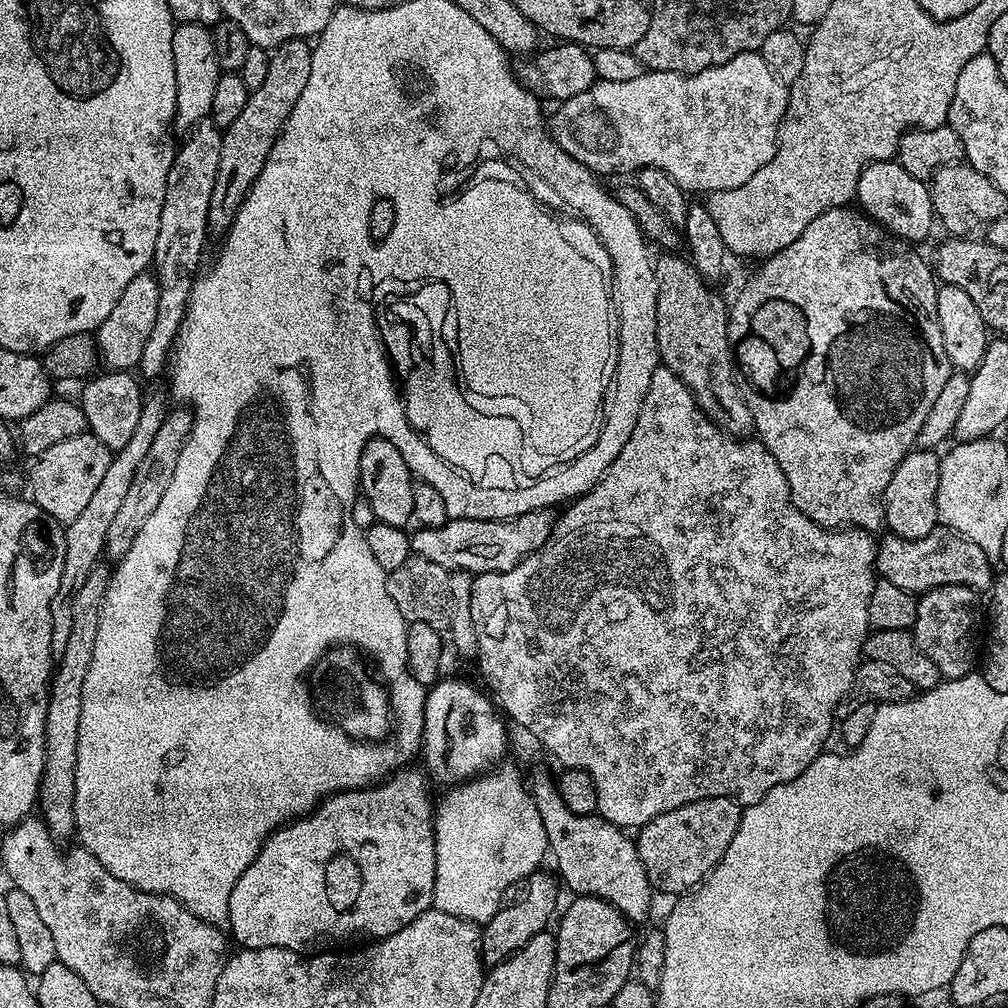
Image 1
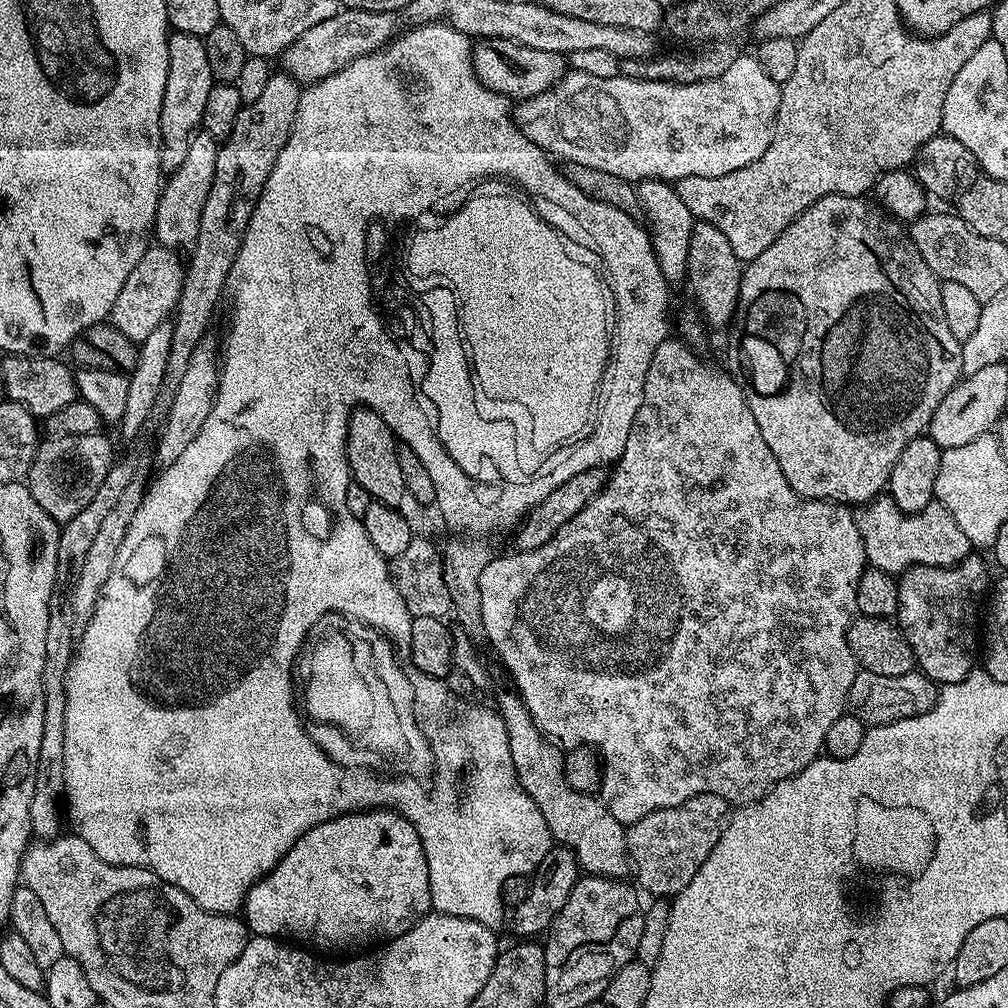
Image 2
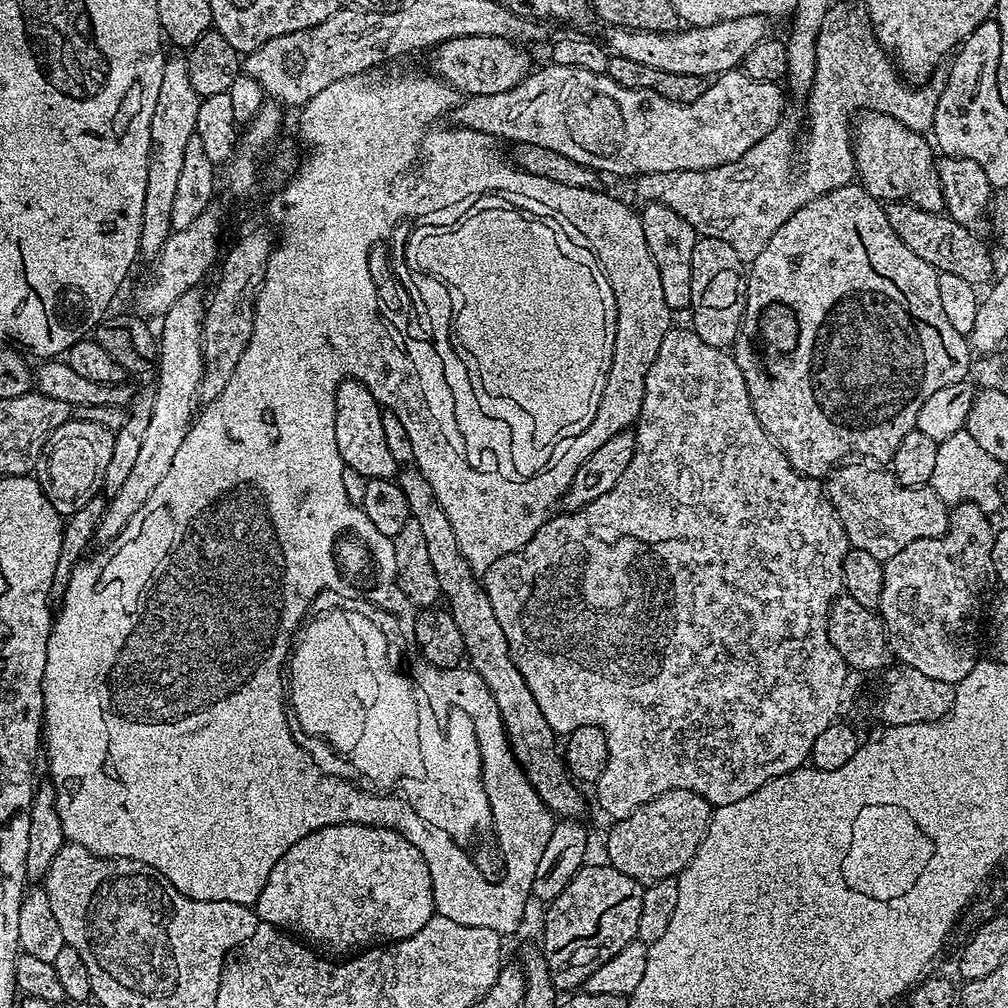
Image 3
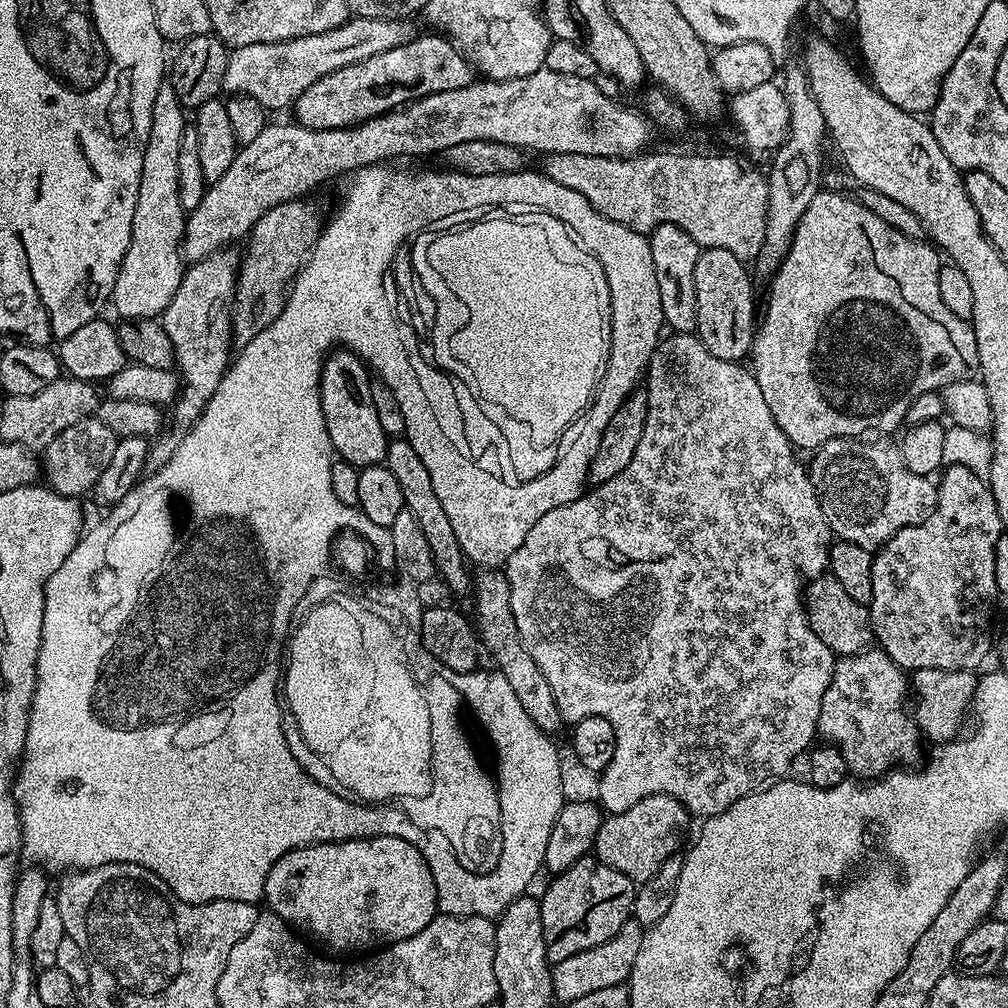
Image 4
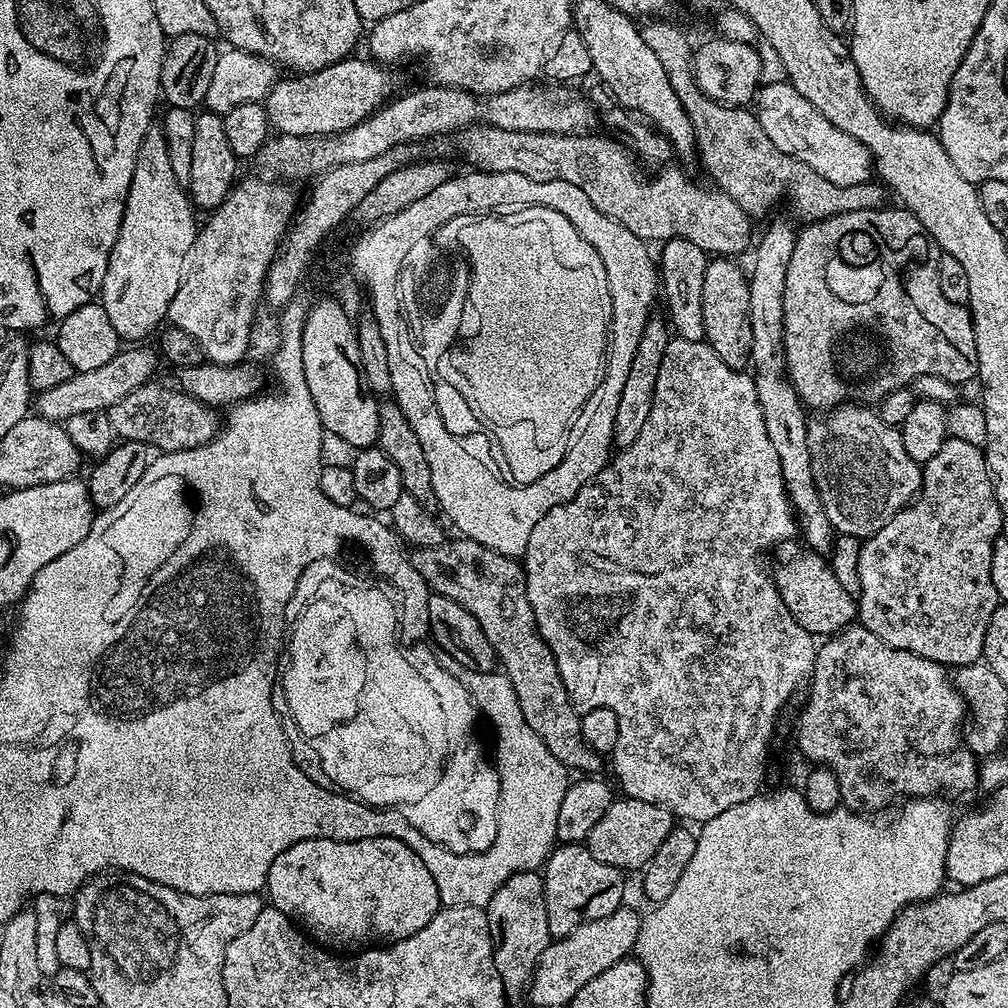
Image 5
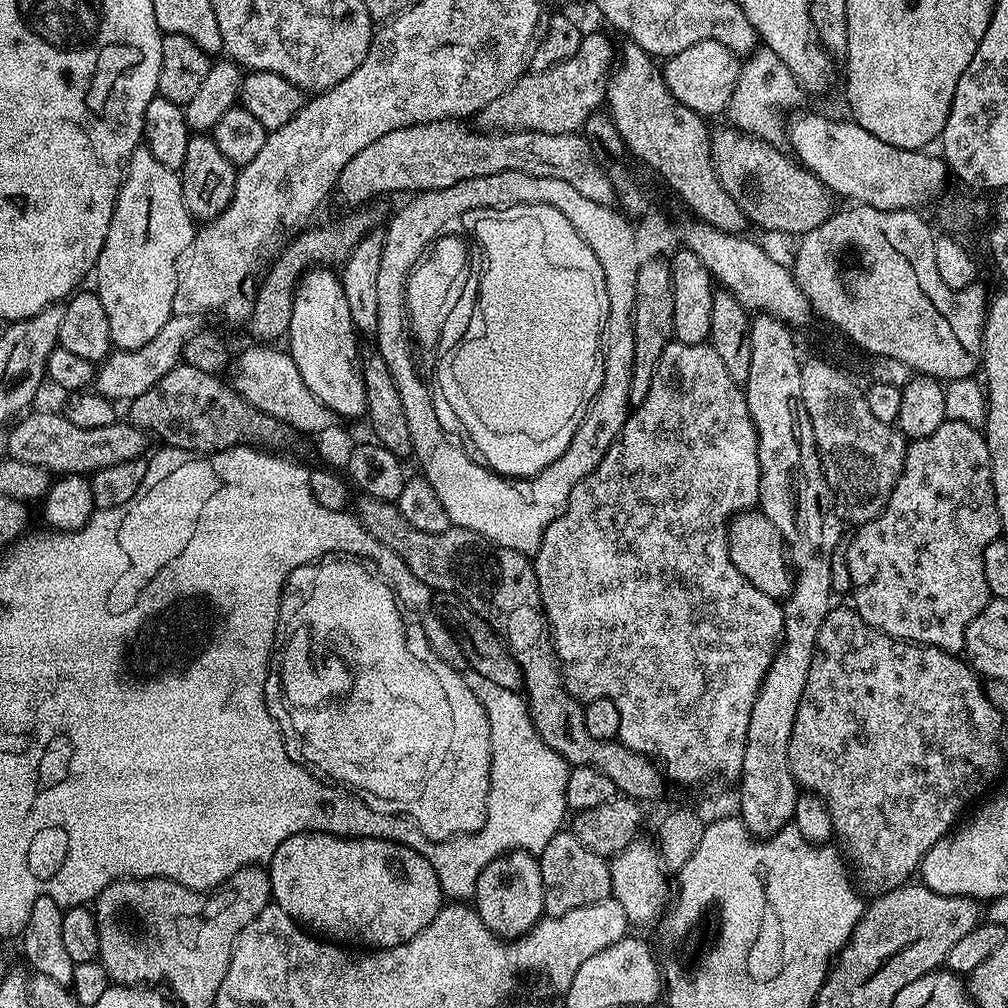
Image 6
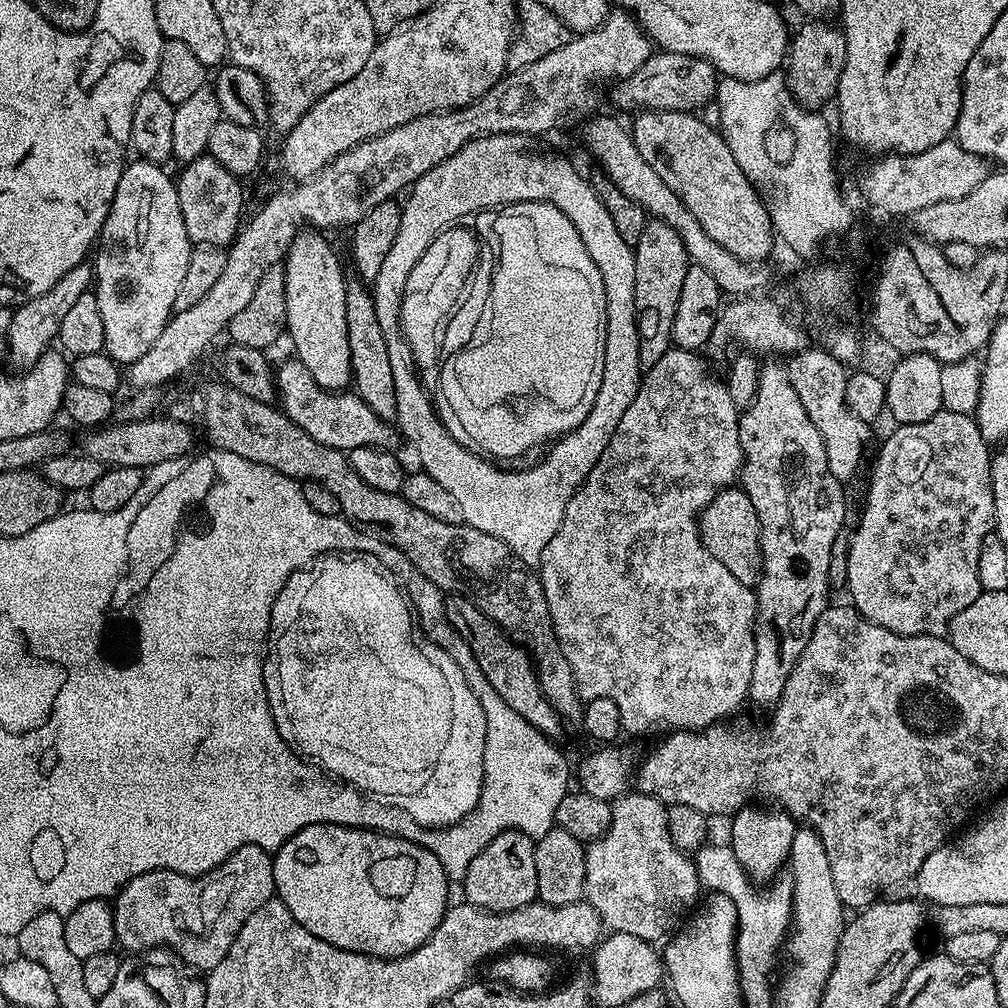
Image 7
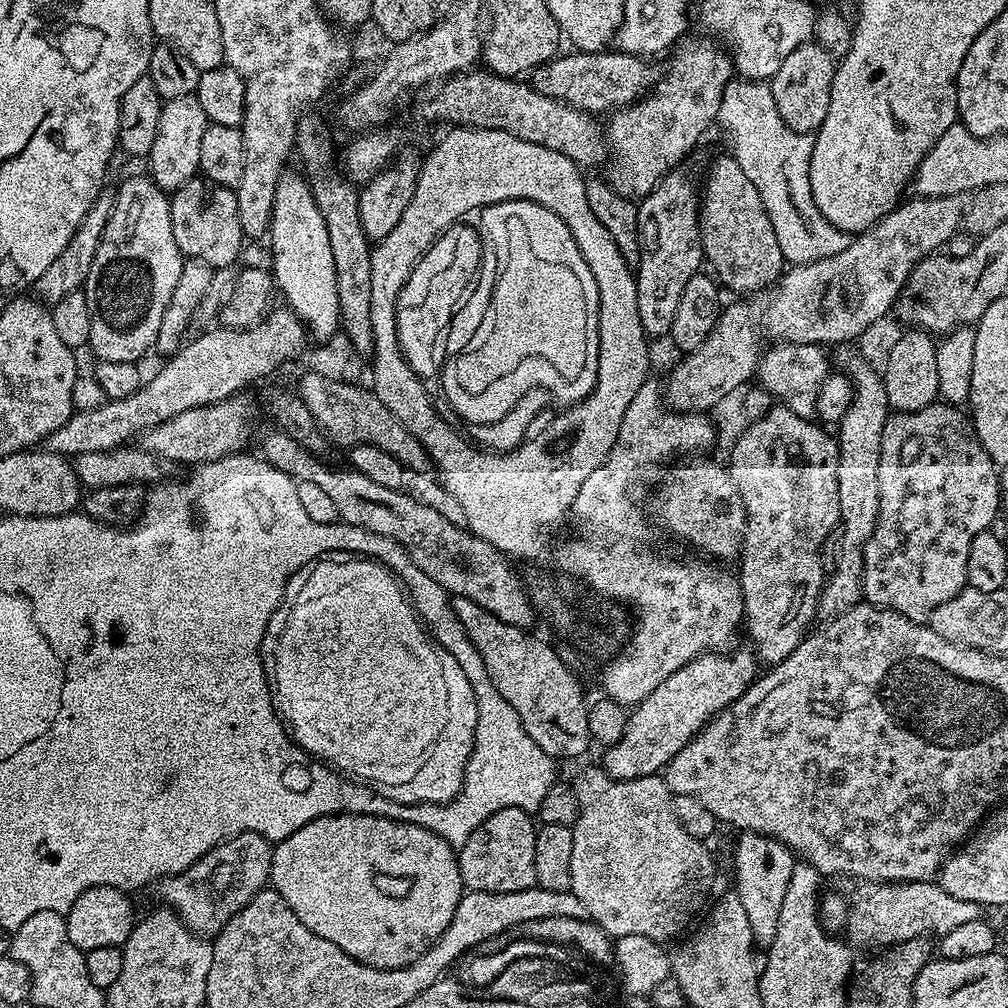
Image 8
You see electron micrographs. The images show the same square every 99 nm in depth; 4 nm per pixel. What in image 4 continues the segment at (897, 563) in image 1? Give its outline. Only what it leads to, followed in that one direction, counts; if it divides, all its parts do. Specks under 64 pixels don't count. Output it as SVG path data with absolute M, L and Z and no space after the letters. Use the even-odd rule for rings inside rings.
M835 436L811 453L812 485L833 537L871 550L882 547L891 536L898 534L898 530L922 522L936 508L936 484L927 476L914 474L914 470L902 462L899 447L895 443L887 444L884 440L887 439Z

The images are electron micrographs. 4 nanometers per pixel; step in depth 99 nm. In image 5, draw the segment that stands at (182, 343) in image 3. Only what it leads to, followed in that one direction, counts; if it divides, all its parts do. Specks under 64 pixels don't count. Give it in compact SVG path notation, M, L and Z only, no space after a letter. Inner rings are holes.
M242 180L227 200L211 209L212 217L199 225L190 250L186 250L184 277L167 314L171 327L190 334L198 342L203 359L213 364L239 364L247 357L244 355L252 340L252 319L256 307L262 304L266 274L298 208L298 200L296 204L287 183Z

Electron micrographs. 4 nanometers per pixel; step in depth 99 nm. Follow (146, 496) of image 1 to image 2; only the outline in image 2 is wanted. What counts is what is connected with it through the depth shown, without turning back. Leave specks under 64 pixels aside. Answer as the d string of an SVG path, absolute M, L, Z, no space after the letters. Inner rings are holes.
M205 338L194 350L190 357L190 366L186 366L186 375L182 377L182 383L178 390L174 390L174 402L170 402L168 415L163 421L164 430L156 446L156 460L161 466L170 466L182 458L182 450L198 438L198 430L202 430L202 422L214 410L214 402L220 385L220 365L222 363L221 353L218 351L218 344L212 338Z

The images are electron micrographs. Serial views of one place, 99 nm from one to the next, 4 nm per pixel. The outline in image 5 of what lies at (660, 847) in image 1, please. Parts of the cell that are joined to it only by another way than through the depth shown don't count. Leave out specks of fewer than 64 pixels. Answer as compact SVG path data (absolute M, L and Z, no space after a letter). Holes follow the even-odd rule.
M627 798L613 799L610 810L594 822L594 830L588 832L586 847L598 862L606 862L606 866L614 866L621 870L628 868L643 869L654 858L658 846L666 839L666 834L674 827L674 817L667 808L660 804L651 804L641 800Z

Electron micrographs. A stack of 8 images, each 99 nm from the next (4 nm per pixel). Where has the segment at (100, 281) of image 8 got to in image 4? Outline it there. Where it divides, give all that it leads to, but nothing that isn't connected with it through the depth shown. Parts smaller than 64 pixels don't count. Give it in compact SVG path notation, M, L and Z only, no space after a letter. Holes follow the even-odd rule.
M171 82L161 83L158 94L154 94L150 138L142 158L142 182L138 186L138 206L134 206L130 246L126 258L122 258L110 301L124 320L163 317L186 271L182 259L186 213L178 198L178 145L186 127L184 115L185 109L178 94L174 94L174 86Z

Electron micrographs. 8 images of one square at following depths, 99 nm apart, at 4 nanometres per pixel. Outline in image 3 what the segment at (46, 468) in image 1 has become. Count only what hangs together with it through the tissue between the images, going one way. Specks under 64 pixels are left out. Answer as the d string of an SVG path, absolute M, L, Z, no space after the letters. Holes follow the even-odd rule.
M70 418L46 442L40 460L36 463L35 477L39 480L50 506L67 518L73 516L86 502L93 500L104 487L106 465L114 450L116 433L96 422Z

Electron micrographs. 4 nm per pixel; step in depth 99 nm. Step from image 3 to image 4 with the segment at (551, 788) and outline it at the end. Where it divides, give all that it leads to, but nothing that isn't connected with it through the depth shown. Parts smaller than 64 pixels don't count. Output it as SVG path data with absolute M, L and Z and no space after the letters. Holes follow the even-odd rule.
M407 438L389 439L384 463L398 481L405 508L410 510L410 514L414 514L414 518L418 518L418 526L422 526L422 534L426 534L426 542L429 543L430 554L434 558L436 576L444 579L444 584L450 591L467 593L473 587L474 576L471 571L468 573L469 565L458 537L454 535L454 526L450 526L450 518L446 510L442 510L442 502L438 502L438 490L434 490L434 482L430 482L430 470L426 470L422 458L418 458L418 453L414 446L410 446Z

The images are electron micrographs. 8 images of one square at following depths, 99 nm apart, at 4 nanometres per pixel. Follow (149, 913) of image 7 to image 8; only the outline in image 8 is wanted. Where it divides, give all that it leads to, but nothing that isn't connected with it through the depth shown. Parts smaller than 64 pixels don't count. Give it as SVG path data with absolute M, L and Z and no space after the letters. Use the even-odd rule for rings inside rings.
M243 832L237 836L231 836L229 840L223 840L218 846L214 846L214 850L210 850L202 858L198 858L198 862L194 862L186 869L185 872L179 872L177 876L165 876L163 880L159 881L158 889L160 888L160 896L167 907L179 913L184 924L191 928L197 934L215 934L222 930L222 926L226 926L226 922L230 918L234 918L234 914L238 914L238 910L242 910L242 906L246 906L246 902L250 902L250 898L254 898L254 894L258 894L269 883L272 874L272 849L273 845L265 836L259 836L253 832Z

